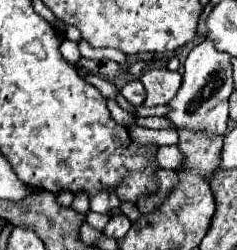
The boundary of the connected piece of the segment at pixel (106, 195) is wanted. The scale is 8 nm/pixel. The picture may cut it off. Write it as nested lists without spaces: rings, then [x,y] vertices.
[[[112,189],[100,191],[100,193],[98,193],[96,197],[92,197],[92,201],[90,201],[90,209],[92,209],[92,211],[106,213],[106,215],[110,215],[112,209],[116,209],[116,207],[120,207],[120,199],[114,195]]]

